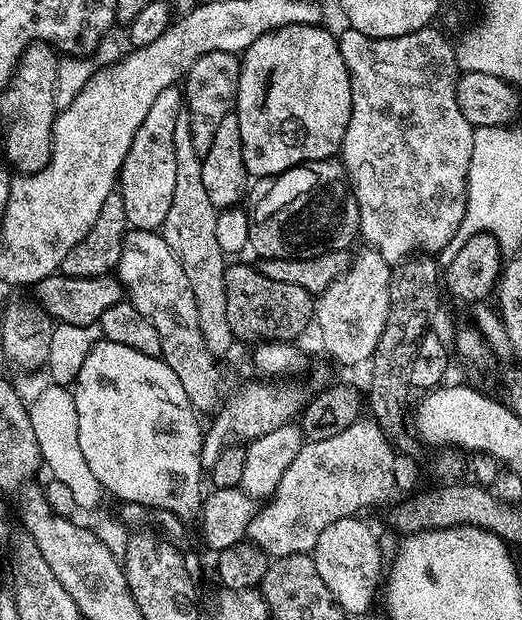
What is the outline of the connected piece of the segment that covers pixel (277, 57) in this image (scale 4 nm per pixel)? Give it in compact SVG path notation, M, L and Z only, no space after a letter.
M321 24L284 26L259 36L259 40L243 52L235 113L239 120L245 169L252 177L254 174L257 178L269 180L293 166L333 158L340 151L348 120L351 119L351 80L340 55L338 39L333 34L329 35L323 27Z

